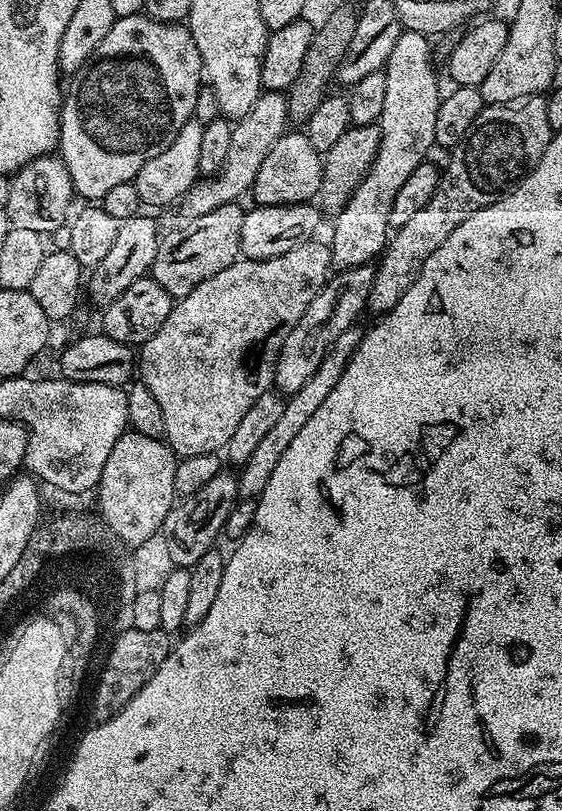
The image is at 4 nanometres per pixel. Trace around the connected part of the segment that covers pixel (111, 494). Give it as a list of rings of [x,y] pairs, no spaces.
[[[128,430],[118,438],[100,473],[98,515],[121,545],[137,546],[164,527],[166,514],[177,503],[174,470],[178,457],[164,440]]]

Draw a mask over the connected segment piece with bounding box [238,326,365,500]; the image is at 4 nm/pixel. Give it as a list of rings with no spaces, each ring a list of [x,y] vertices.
[[[360,326],[342,330],[342,334],[338,334],[338,338],[334,338],[334,346],[330,346],[330,350],[326,354],[326,358],[322,358],[318,370],[314,370],[314,375],[302,385],[302,390],[287,397],[278,422],[263,436],[262,443],[250,453],[250,458],[246,458],[246,462],[239,465],[239,499],[256,500],[262,494],[262,490],[266,490],[266,482],[270,482],[270,474],[274,474],[275,468],[278,467],[278,461],[282,458],[282,454],[286,454],[290,442],[294,442],[294,437],[302,430],[302,426],[306,426],[306,422],[310,422],[314,410],[318,410],[318,406],[322,406],[322,402],[326,402],[330,390],[334,390],[334,386],[338,386],[338,378],[342,378],[342,370],[346,370],[354,350],[362,342],[364,333],[365,329]]]

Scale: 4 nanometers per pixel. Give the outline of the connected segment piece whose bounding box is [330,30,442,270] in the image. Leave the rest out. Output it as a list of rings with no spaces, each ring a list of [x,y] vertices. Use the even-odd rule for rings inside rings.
[[[404,30],[398,42],[394,42],[394,50],[390,50],[388,63],[382,69],[386,78],[386,99],[378,121],[378,154],[346,206],[335,213],[330,239],[333,269],[372,264],[383,253],[390,239],[390,206],[394,206],[394,198],[406,183],[406,177],[429,159],[428,151],[436,144],[434,122],[442,91],[432,69],[432,48],[428,44],[431,44],[429,37]]]

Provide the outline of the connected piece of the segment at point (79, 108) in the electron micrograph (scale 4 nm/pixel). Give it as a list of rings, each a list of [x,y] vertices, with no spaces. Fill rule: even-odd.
[[[146,14],[139,15],[121,15],[117,18],[114,26],[110,26],[110,34],[106,34],[106,38],[102,38],[102,42],[98,42],[98,46],[94,50],[94,54],[90,54],[88,62],[83,64],[79,72],[71,77],[72,85],[69,88],[67,85],[66,95],[62,100],[58,155],[68,168],[75,195],[77,197],[85,196],[88,199],[85,201],[88,202],[103,201],[104,196],[113,186],[122,186],[135,181],[138,170],[142,170],[142,166],[146,166],[146,162],[150,158],[162,154],[162,150],[166,150],[166,146],[170,146],[170,142],[174,142],[178,138],[178,130],[182,130],[182,126],[188,120],[193,119],[195,103],[202,87],[202,69],[198,46],[194,46],[194,38],[189,34],[187,27],[183,23],[163,24],[157,20],[151,20]]]

